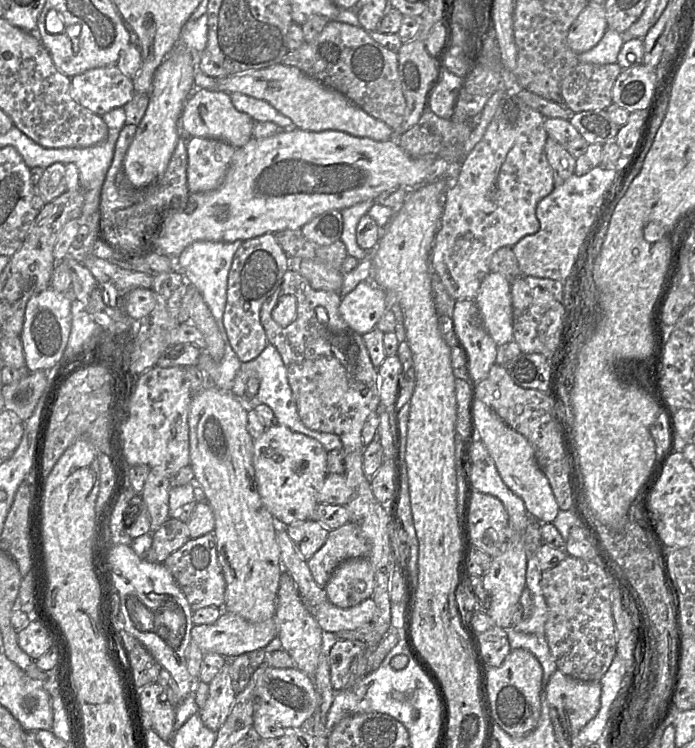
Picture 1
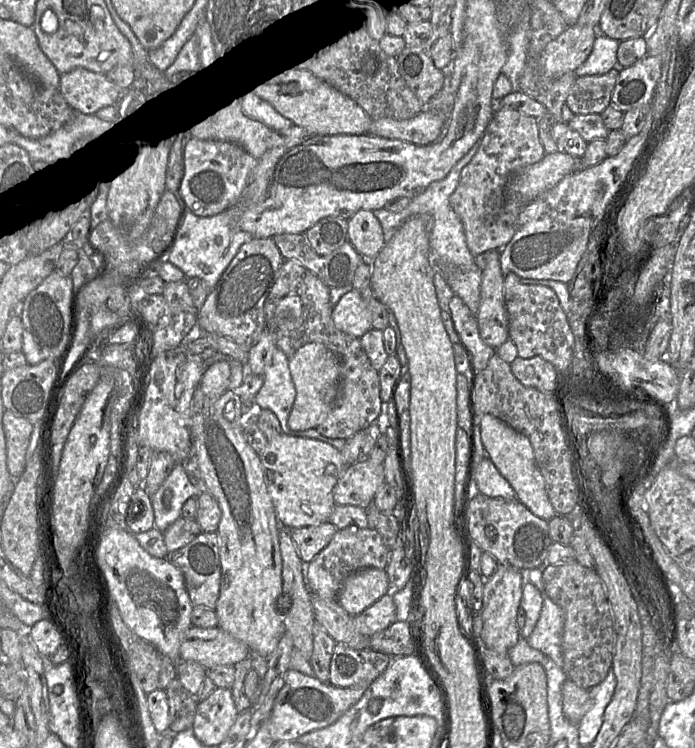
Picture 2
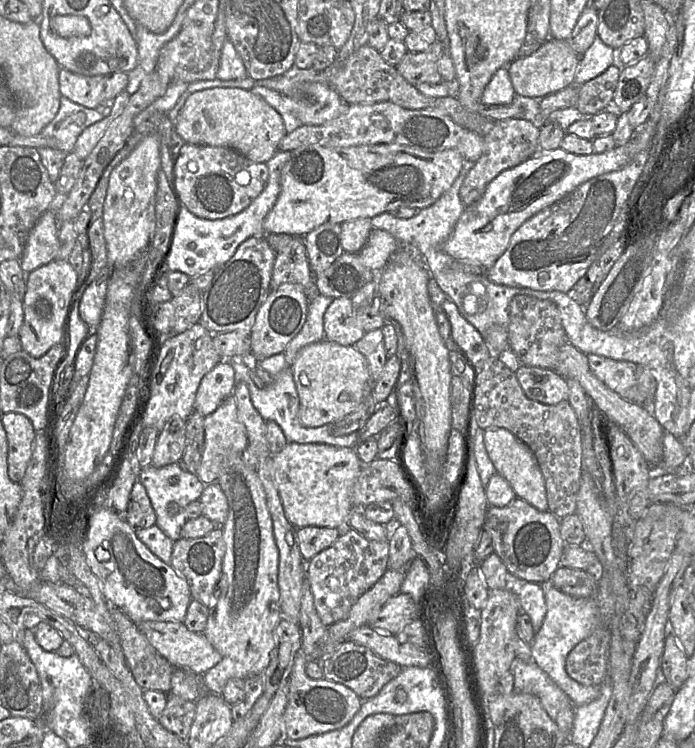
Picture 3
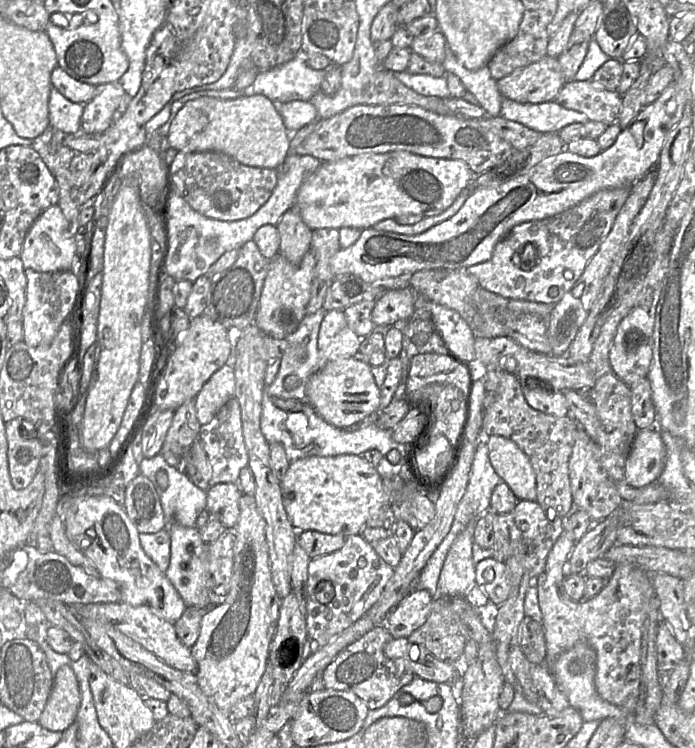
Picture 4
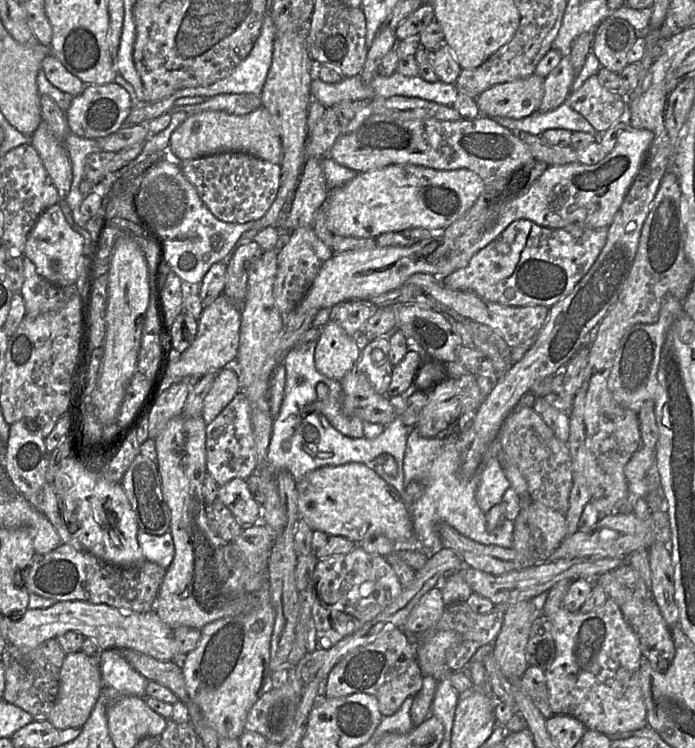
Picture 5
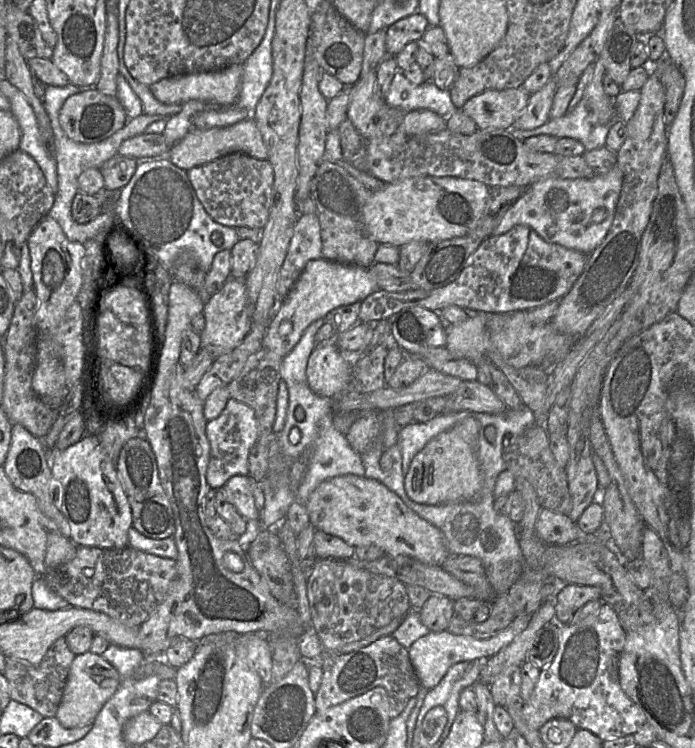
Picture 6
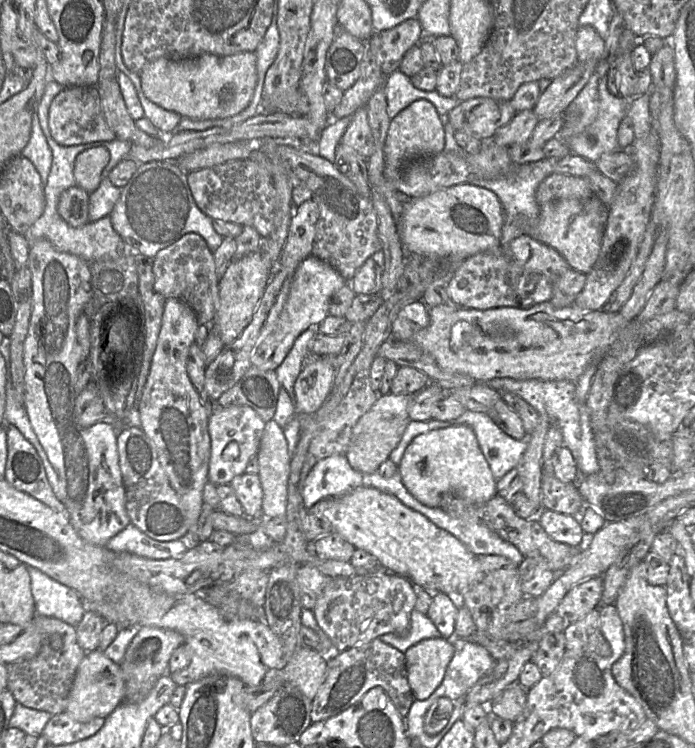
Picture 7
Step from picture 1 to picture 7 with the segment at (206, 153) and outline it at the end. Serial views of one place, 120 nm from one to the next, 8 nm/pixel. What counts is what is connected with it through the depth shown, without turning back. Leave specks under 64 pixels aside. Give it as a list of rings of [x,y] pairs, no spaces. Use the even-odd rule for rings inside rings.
[[[250,159],[230,160],[222,164],[190,171],[188,184],[193,198],[211,219],[254,227],[266,239],[273,228],[277,194],[270,173]]]

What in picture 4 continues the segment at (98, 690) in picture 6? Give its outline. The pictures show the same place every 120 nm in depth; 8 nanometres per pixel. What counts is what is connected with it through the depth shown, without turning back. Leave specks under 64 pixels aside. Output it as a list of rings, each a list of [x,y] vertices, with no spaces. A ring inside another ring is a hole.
[[[63,665],[54,675],[50,695],[38,722],[46,729],[63,732],[76,721],[80,703],[76,675],[69,665]]]

